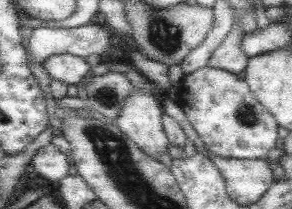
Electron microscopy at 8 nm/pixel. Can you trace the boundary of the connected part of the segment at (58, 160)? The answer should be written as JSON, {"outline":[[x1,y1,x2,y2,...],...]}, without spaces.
{"outline":[[49,144,37,151,31,163,35,174,50,182,61,182,69,173,71,159,67,153]]}

